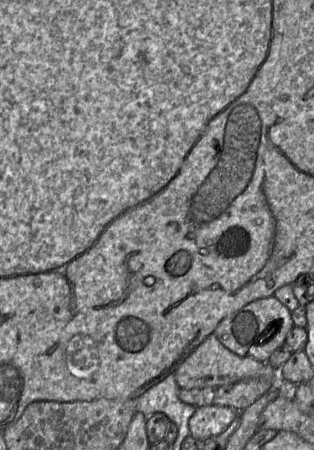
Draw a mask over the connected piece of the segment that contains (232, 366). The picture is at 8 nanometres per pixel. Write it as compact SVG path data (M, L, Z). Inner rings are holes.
M214 334L209 335L200 343L173 372L181 389L218 388L247 378L262 378L276 386L282 381L278 371L268 362L261 362L250 357L241 357L225 348Z

